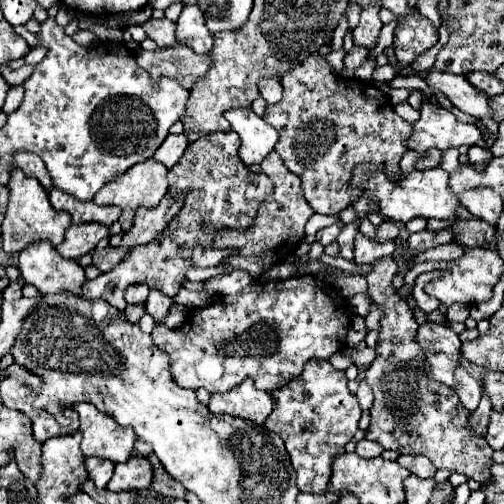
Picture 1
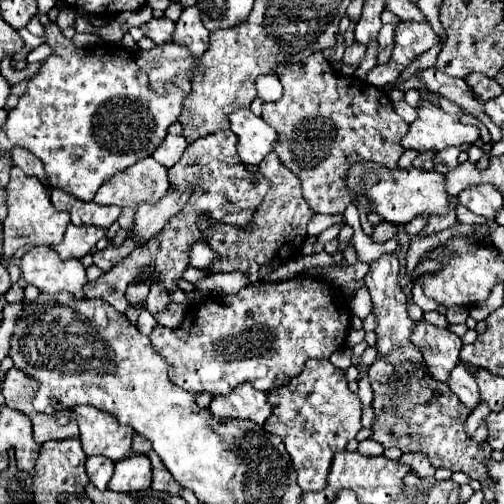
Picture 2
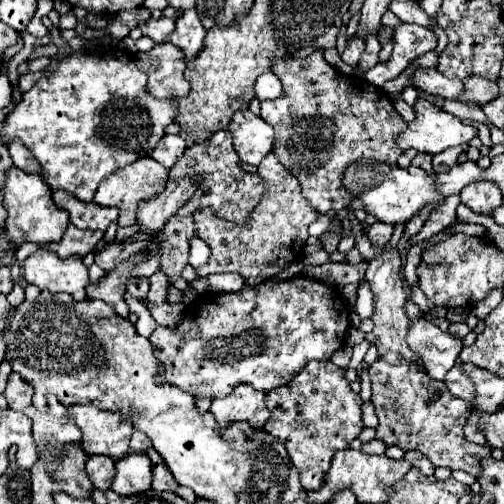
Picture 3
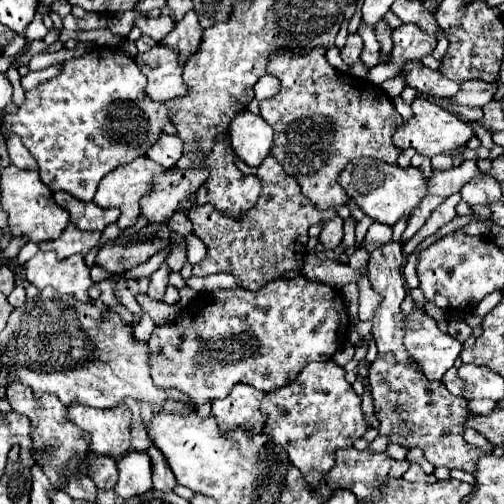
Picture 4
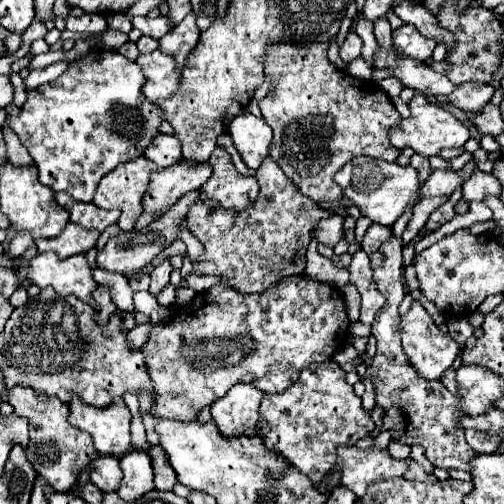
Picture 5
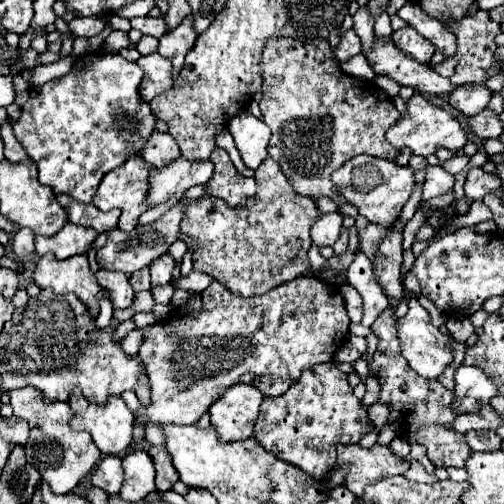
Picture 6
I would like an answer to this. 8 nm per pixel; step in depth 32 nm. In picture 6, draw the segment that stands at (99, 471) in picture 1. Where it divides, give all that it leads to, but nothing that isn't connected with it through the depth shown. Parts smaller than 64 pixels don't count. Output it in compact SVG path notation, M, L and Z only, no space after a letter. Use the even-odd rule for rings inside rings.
M104 456L92 476L90 476L92 484L106 490L108 494L118 494L120 492L120 484L124 480L124 470L122 470L122 458L120 456Z

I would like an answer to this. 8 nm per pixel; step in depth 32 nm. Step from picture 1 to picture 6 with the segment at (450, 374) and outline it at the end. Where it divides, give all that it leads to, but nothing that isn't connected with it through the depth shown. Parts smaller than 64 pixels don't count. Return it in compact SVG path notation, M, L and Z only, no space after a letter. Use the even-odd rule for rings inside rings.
M412 296L408 306L410 306L408 314L396 322L400 352L406 358L406 362L410 364L410 368L416 370L420 376L430 378L430 380L438 378L452 360L452 340L448 336L442 336L440 330L436 326L432 326L428 312L418 304L418 298Z

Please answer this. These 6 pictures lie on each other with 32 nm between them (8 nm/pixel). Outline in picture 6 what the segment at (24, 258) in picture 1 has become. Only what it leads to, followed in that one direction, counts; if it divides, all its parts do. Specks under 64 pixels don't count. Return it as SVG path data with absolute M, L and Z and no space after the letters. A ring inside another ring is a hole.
M46 254L40 258L32 278L40 288L52 288L54 294L76 294L88 308L90 316L98 316L98 294L104 292L104 288L98 284L84 254L66 260L56 260L52 254Z

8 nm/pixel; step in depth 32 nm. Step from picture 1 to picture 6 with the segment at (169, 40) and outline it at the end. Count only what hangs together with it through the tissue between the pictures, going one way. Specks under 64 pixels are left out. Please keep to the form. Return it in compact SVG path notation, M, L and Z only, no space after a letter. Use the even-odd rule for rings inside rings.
M144 16L144 18L132 18L132 28L134 30L140 30L144 36L154 36L154 38L160 38L166 34L166 24L164 24L164 18L150 18L150 16Z

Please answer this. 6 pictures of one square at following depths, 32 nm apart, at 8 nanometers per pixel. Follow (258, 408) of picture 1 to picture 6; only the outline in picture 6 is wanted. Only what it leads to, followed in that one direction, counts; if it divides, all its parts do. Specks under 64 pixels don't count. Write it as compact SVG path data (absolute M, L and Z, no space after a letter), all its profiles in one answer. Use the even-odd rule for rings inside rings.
M234 384L210 406L212 428L220 434L220 440L234 442L252 436L258 408L264 394L248 384Z

